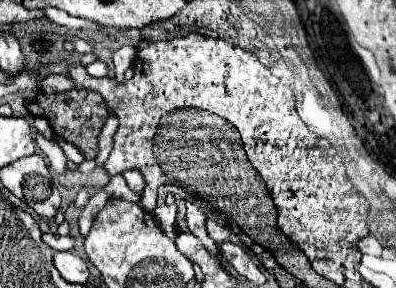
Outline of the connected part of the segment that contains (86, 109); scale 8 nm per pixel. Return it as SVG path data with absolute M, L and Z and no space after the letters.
M94 92L94 96L70 96L66 94L38 94L36 102L28 102L28 108L34 116L44 116L52 130L56 134L60 134L64 140L72 142L82 154L86 154L88 158L94 158L94 154L98 152L98 134L108 118L108 108L106 102L100 94Z

